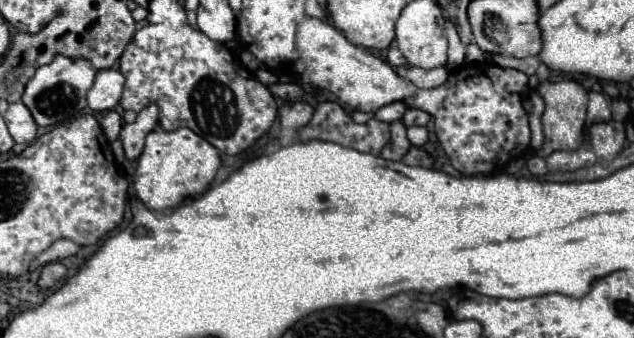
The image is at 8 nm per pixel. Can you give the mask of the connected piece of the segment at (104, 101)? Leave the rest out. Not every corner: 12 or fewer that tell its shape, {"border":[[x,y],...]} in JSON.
{"border":[[117,69],[99,71],[87,93],[97,113],[121,99],[125,77]]}

